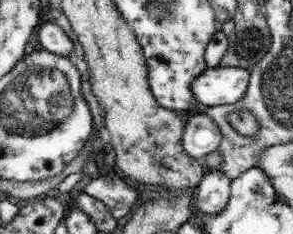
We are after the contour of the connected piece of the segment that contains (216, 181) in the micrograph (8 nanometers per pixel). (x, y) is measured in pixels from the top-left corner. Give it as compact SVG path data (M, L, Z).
M207 170L195 192L195 211L207 216L223 211L230 197L230 181L223 171Z

